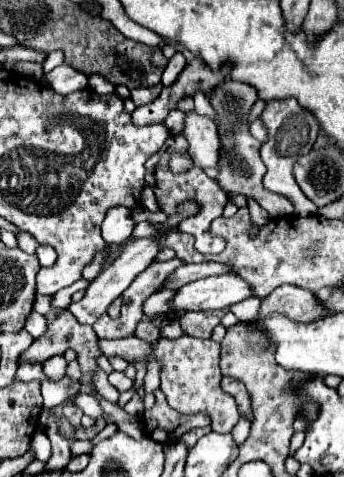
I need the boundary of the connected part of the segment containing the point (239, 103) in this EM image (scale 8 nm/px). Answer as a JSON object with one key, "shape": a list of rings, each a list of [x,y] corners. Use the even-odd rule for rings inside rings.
{"shape":[[[226,78],[224,82],[218,84],[218,88],[214,88],[214,92],[210,94],[210,102],[218,114],[220,126],[220,140],[222,140],[222,166],[220,166],[220,174],[218,174],[218,182],[220,186],[226,190],[228,196],[234,194],[244,194],[244,196],[252,196],[256,198],[256,202],[270,214],[270,218],[278,218],[278,216],[290,216],[292,214],[292,202],[282,196],[282,194],[274,194],[264,190],[262,186],[262,176],[266,172],[266,166],[260,160],[258,148],[260,142],[256,138],[250,136],[248,132],[248,112],[252,108],[252,104],[256,102],[256,90],[248,84],[242,82],[234,82],[230,78]]]}

